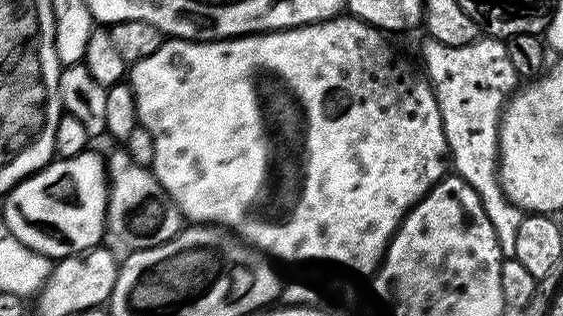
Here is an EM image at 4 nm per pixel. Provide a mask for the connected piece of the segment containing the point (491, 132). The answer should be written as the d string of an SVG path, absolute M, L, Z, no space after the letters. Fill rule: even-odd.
M481 36L475 42L461 46L447 46L431 40L425 43L422 70L436 93L451 169L453 166L456 169L453 171L472 185L474 192L478 192L486 208L486 216L490 216L490 224L494 224L501 255L511 256L514 239L518 237L518 224L522 224L525 211L508 201L500 187L498 173L500 115L518 86L508 42Z

